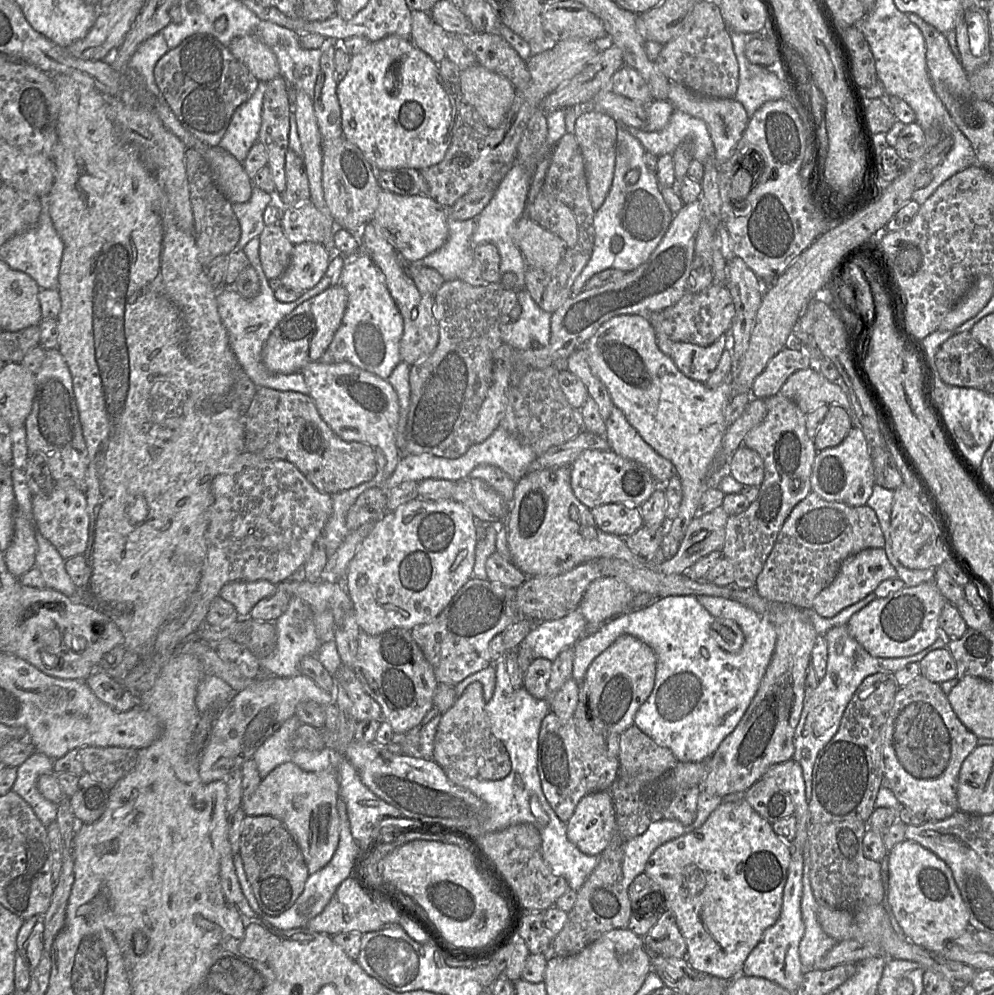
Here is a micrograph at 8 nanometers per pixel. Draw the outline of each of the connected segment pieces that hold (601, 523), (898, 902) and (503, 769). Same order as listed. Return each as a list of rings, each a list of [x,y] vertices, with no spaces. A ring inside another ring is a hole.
[[[609,503],[591,509],[597,526],[603,532],[627,537],[643,525],[640,507],[628,507],[623,503]]]
[[[904,840],[887,852],[889,883],[887,902],[907,939],[928,951],[941,951],[943,946],[960,937],[969,928],[969,914],[947,864],[930,850],[912,840]]]
[[[481,683],[468,685],[454,705],[441,715],[434,738],[433,760],[444,770],[455,770],[479,780],[499,780],[510,773],[510,757],[491,730]]]

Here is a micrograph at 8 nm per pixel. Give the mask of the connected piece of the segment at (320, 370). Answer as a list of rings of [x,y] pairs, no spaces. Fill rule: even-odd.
[[[314,362],[301,371],[320,416],[339,438],[347,442],[366,443],[382,450],[386,459],[383,481],[386,480],[393,473],[401,457],[396,446],[399,403],[391,384],[386,379],[349,362],[333,364]]]

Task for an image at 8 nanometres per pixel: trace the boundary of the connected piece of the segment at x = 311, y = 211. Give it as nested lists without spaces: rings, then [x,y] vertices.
[[[311,200],[286,207],[280,226],[294,245],[304,242],[329,244],[330,220],[320,213]]]

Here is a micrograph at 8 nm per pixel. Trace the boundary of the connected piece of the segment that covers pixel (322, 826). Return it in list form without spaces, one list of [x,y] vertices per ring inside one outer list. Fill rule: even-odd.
[[[286,762],[275,767],[261,780],[256,790],[242,801],[241,808],[246,815],[269,815],[279,819],[301,850],[309,874],[313,874],[331,860],[338,846],[340,824],[337,802],[339,796],[340,782],[337,769],[307,772],[292,762]]]

